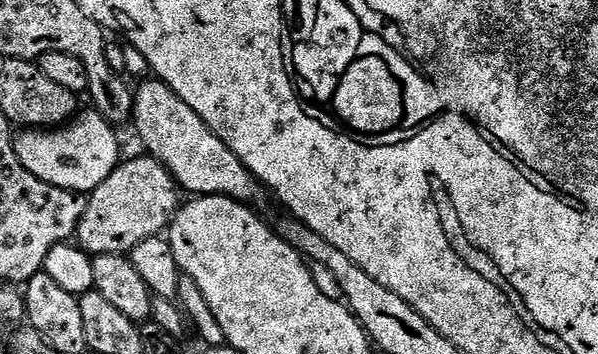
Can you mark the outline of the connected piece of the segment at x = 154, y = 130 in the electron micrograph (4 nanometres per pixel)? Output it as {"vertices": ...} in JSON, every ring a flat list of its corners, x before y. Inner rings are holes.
{"vertices":[[146,80,139,86,142,87,137,87,134,96,132,126,138,129,139,140,150,149,147,151,169,170,179,187,185,193,187,190,187,195,220,194,236,202,254,204,264,194,250,169,226,147,224,140,210,131,208,124,204,124,192,108,188,108,188,104,184,104,184,100,180,100,180,96,176,96,176,92,172,92,172,88,157,80]]}

